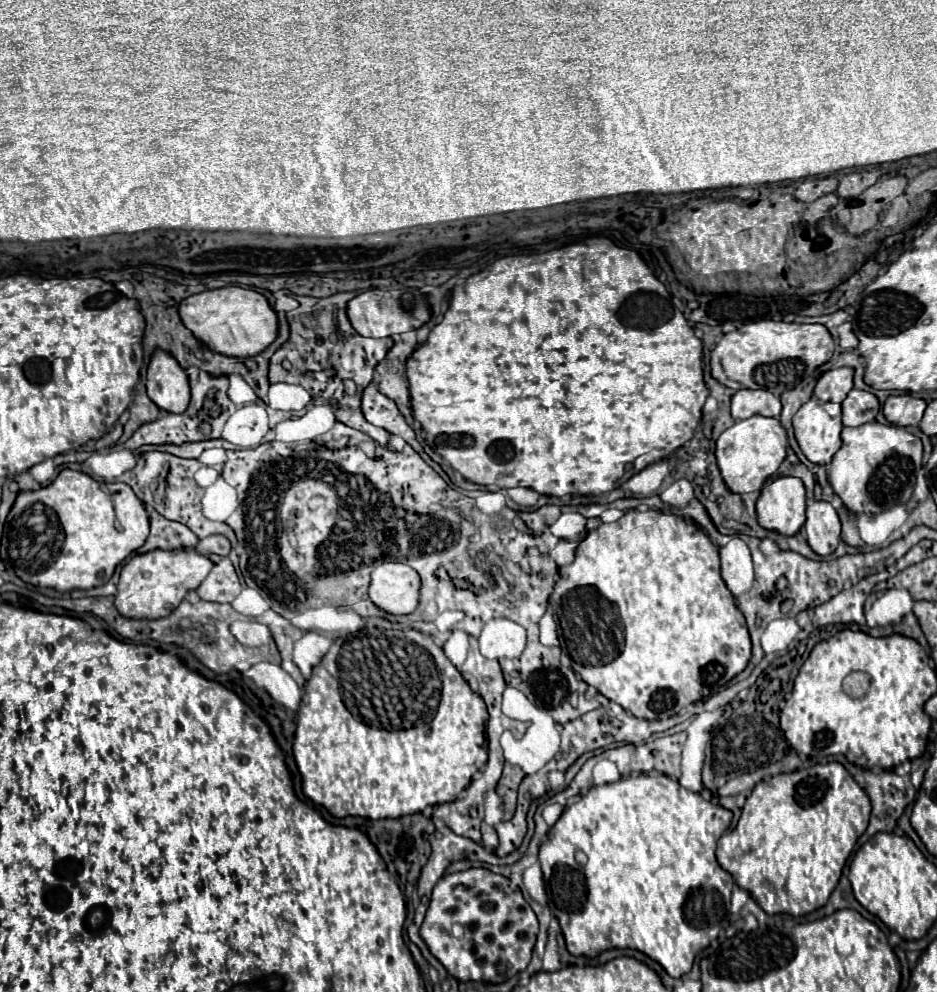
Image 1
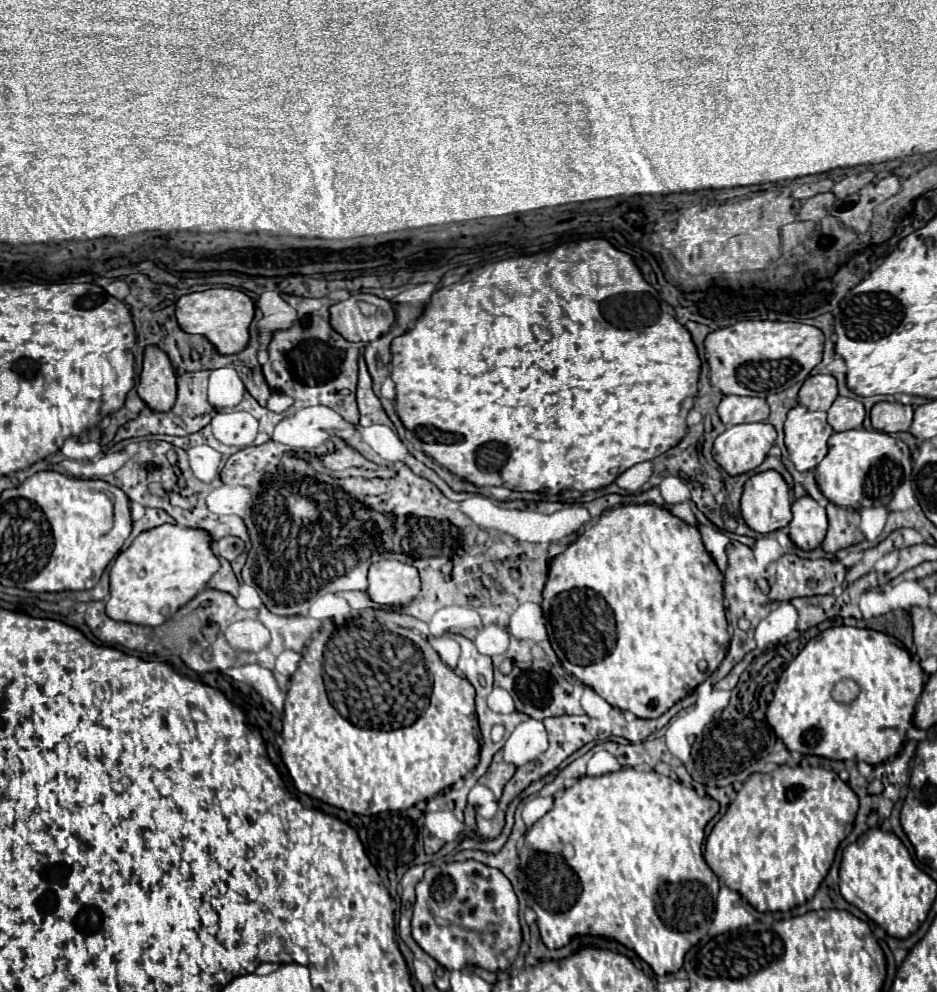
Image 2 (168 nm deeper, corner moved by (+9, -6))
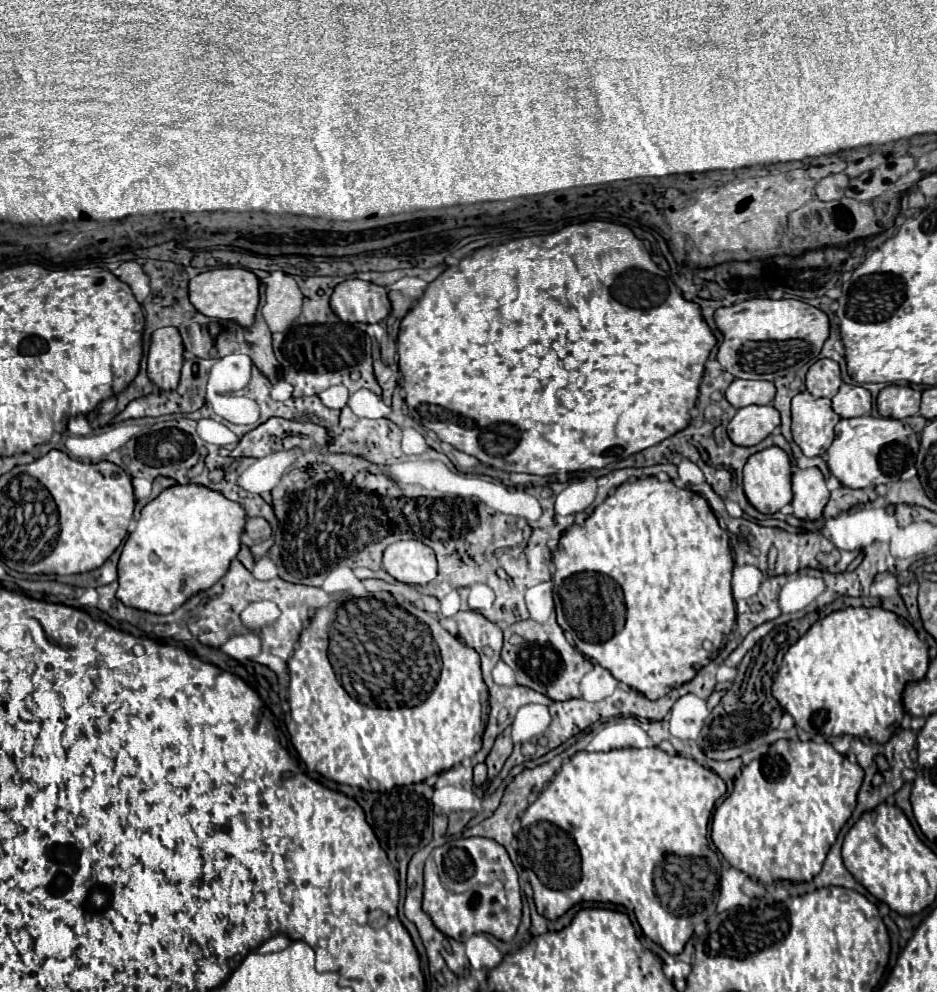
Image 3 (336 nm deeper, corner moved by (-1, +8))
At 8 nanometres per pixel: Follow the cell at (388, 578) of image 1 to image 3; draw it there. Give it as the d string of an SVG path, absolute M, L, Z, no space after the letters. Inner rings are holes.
M400 540L384 550L382 568L398 582L424 586L436 578L436 556L418 540Z

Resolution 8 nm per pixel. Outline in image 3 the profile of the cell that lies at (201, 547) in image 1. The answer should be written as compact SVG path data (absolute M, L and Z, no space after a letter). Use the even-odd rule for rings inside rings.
M248 518L244 532L242 532L242 544L254 546L260 544L270 536L270 524L264 518Z

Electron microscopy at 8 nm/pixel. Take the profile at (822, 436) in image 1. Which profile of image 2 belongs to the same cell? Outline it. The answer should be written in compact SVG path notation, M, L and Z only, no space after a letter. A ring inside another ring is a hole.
M794 406L784 424L788 456L796 470L814 470L828 452L828 438L834 432L826 422L826 412L812 412L804 406Z

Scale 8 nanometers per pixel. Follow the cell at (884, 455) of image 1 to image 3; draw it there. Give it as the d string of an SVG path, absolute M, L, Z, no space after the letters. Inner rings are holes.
M860 416L840 420L836 424L836 438L826 452L830 472L848 488L866 488L896 482L918 452L918 434L894 418Z

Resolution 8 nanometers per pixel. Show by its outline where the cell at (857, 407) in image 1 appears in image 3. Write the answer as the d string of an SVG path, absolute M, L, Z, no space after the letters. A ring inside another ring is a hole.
M842 384L838 394L832 398L832 408L842 418L866 416L866 414L870 414L870 406L872 406L872 396L862 386Z

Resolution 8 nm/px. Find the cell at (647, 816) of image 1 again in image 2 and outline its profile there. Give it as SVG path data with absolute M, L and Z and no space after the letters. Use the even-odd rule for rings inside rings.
M620 768L616 772L608 772L602 776L580 776L572 786L568 786L564 792L556 794L554 806L550 812L546 812L532 828L526 830L524 844L518 852L520 856L520 870L526 876L526 890L528 890L528 902L532 910L536 912L536 922L540 930L540 938L548 948L560 948L570 942L572 936L576 934L594 934L594 936L604 936L604 938L614 938L622 942L626 948L634 950L644 962L650 964L654 974L664 976L678 972L684 962L684 954L708 934L710 928L710 916L714 912L714 902L718 896L720 882L716 874L710 870L710 866L702 858L702 840L704 840L704 828L706 824L718 814L718 802L710 796L698 796L694 788L684 786L678 780L672 780L668 776L662 776L654 770L636 770L636 768ZM566 844L572 844L574 856L566 860L562 856L562 848Z

